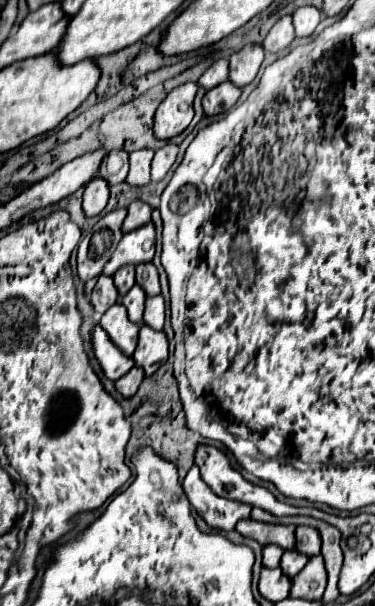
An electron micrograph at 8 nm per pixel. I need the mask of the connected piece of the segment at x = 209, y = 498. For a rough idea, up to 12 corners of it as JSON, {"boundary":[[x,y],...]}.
{"boundary":[[193,466],[183,490],[217,530],[235,530],[251,506],[217,496]]}

